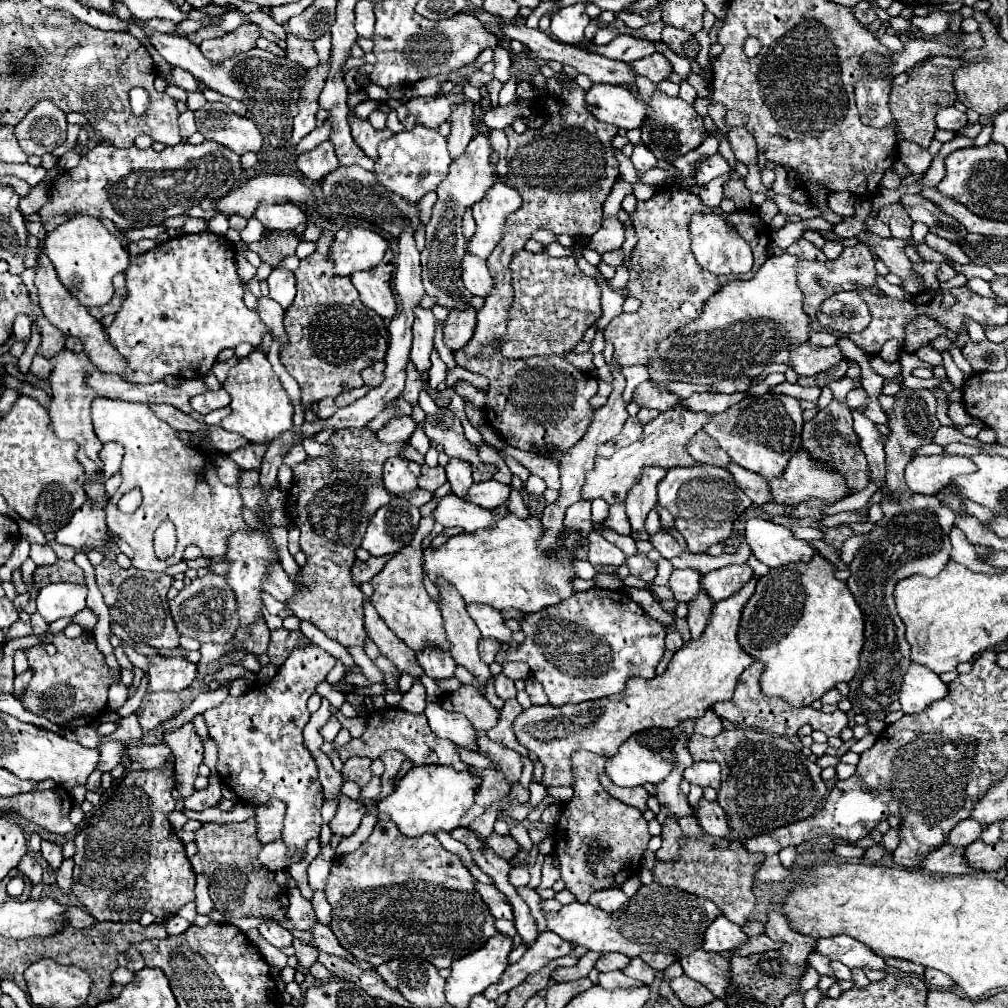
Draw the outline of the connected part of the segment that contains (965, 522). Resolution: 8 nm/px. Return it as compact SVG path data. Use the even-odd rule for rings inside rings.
M956 516L956 524L954 526L960 528L972 544L986 546L986 540L988 540L986 532L984 532L986 528L982 526L982 522L978 518L974 518L974 516Z

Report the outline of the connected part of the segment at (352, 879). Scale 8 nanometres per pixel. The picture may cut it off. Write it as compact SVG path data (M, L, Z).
M378 820L378 824L374 826L374 832L372 836L360 844L358 850L350 852L350 854L342 854L342 856L336 856L334 862L332 862L332 868L330 868L330 876L326 878L326 898L332 906L332 922L330 922L330 928L334 932L334 936L338 938L338 942L358 960L366 960L374 966L380 966L388 960L394 960L394 958L402 958L402 956L418 956L418 958L424 958L428 962L432 962L436 968L450 968L450 964L478 948L482 948L486 944L486 940L490 936L496 934L496 928L494 928L494 918L488 910L488 906L482 902L482 898L478 896L476 888L476 878L470 874L470 870L462 864L460 856L458 854L452 854L448 852L436 836L420 836L420 840L408 840L406 836L400 836L400 832L396 832L396 824L392 822L382 822Z

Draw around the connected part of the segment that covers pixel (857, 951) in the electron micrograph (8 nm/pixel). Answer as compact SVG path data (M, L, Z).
M834 936L822 938L816 944L816 952L828 956L830 960L840 960L848 968L872 968L872 970L886 970L884 958L876 956L864 944L856 942L850 936Z

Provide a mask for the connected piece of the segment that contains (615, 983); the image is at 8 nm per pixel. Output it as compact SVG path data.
M608 972L608 974L600 974L598 984L600 984L600 986L604 986L604 988L618 988L618 986L628 988L628 986L640 986L642 982L632 980L632 978L624 976L622 972Z

